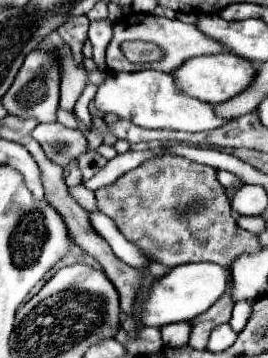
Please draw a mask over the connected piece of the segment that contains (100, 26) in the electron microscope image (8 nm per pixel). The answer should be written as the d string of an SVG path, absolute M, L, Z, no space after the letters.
M109 19L90 21L88 39L93 43L92 59L99 69L107 71L105 65L105 49L109 45L113 34L113 23Z

